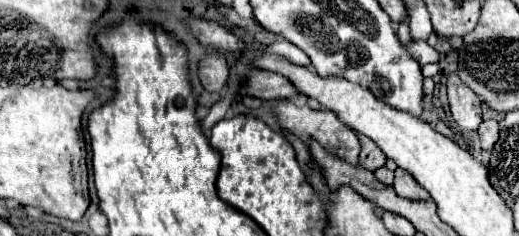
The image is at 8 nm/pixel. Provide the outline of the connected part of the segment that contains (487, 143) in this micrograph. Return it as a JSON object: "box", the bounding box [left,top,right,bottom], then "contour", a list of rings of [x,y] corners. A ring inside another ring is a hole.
{"box":[479,121,499,149],"contour":[[[483,121],[479,125],[479,137],[481,137],[481,147],[483,149],[493,149],[493,145],[497,143],[499,139],[499,127],[497,127],[497,121]]]}

